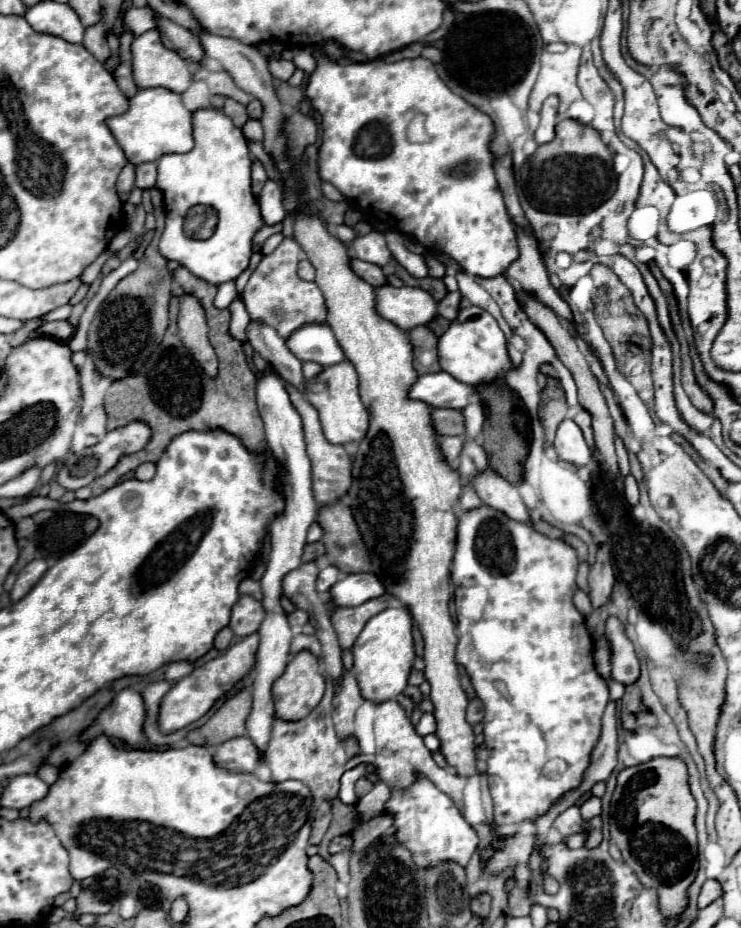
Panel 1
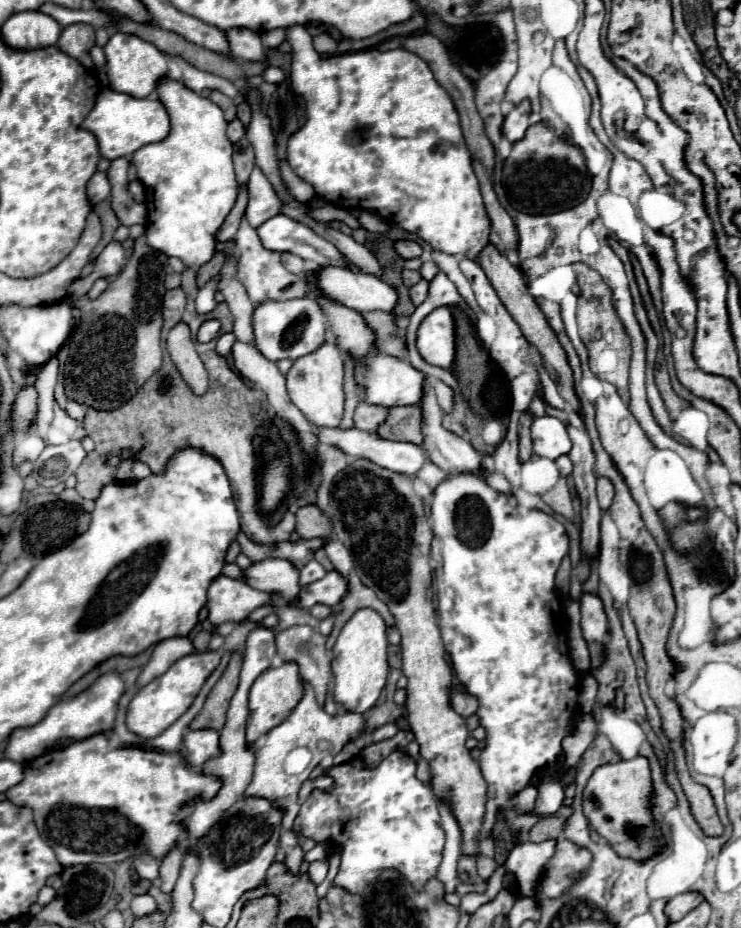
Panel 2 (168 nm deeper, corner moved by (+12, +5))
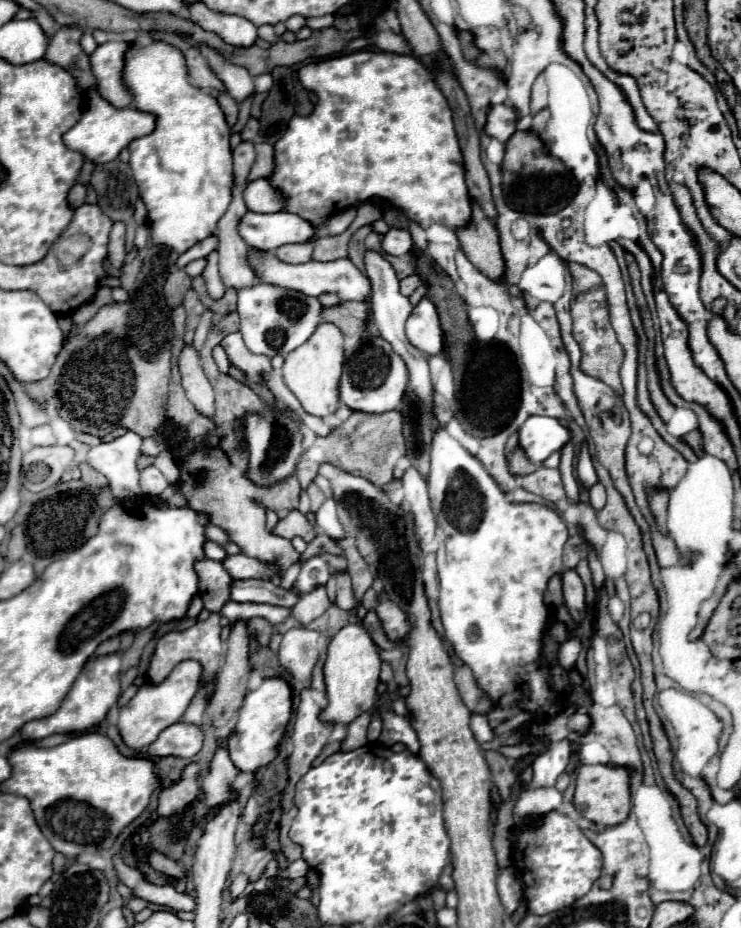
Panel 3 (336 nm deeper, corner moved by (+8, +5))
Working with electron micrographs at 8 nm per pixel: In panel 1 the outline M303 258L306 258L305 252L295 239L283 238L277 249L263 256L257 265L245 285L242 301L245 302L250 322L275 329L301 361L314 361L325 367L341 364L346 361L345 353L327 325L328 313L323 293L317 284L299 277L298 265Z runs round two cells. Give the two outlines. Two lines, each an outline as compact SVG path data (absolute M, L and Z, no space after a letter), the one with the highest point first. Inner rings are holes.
M283 238L273 253L263 256L243 291L242 301L245 302L250 322L268 325L283 339L288 339L305 325L327 324L327 307L321 289L314 282L299 277L298 265L303 258L306 258L305 252L295 239Z
M327 324L305 325L293 332L292 336L285 340L285 344L304 362L314 361L330 367L346 361L343 349Z

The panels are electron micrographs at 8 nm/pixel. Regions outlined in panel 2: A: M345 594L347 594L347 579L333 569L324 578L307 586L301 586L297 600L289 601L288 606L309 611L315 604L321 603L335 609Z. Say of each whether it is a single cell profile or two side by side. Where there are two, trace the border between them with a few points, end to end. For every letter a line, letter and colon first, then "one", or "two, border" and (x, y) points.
A: one

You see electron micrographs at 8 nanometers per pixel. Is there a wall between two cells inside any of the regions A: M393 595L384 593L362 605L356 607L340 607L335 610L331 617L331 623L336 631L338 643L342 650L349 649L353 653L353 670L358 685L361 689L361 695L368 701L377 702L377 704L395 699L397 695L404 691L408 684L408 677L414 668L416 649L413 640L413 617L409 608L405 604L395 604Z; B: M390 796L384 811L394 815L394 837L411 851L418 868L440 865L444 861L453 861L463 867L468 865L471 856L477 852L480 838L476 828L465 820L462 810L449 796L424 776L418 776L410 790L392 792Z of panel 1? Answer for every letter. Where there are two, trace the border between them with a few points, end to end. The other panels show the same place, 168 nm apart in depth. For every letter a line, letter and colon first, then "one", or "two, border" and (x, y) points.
A: two, border (395, 604), (377, 612), (362, 627), (351, 649)
B: one

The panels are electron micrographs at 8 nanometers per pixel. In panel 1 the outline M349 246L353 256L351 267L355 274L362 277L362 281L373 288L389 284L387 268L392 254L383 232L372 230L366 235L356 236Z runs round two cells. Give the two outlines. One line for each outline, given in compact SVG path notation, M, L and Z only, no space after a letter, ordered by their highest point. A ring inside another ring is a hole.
M372 230L366 235L356 236L349 246L354 258L373 263L384 269L388 268L390 259L392 259L384 233L377 230Z
M354 257L351 259L351 267L355 274L362 277L362 281L369 283L373 288L379 288L389 284L387 280L387 269Z

